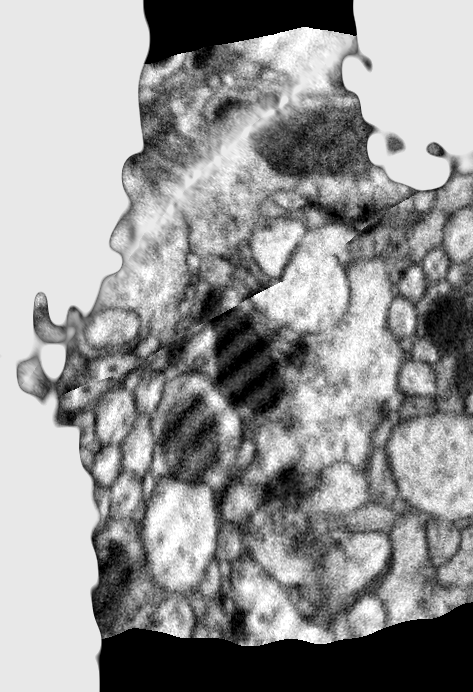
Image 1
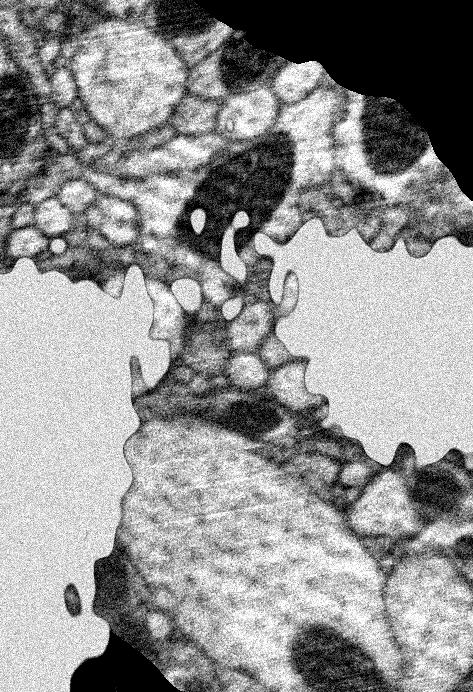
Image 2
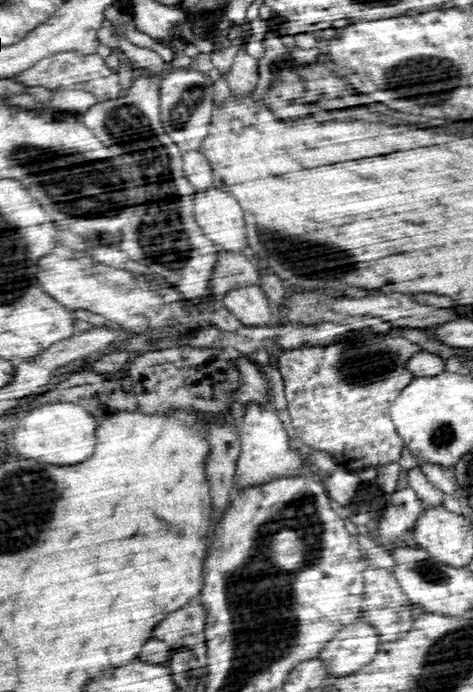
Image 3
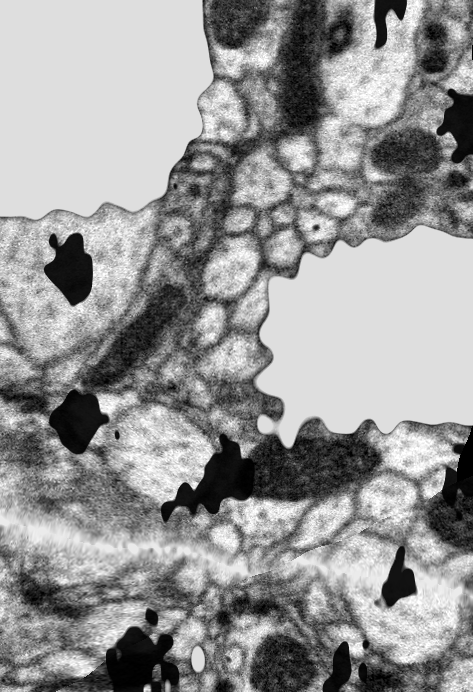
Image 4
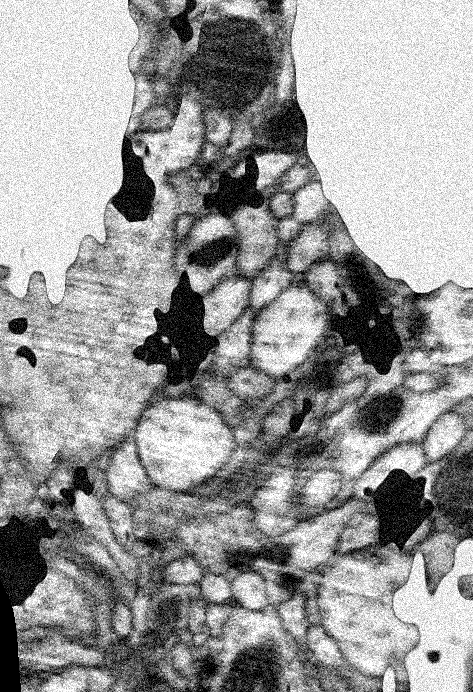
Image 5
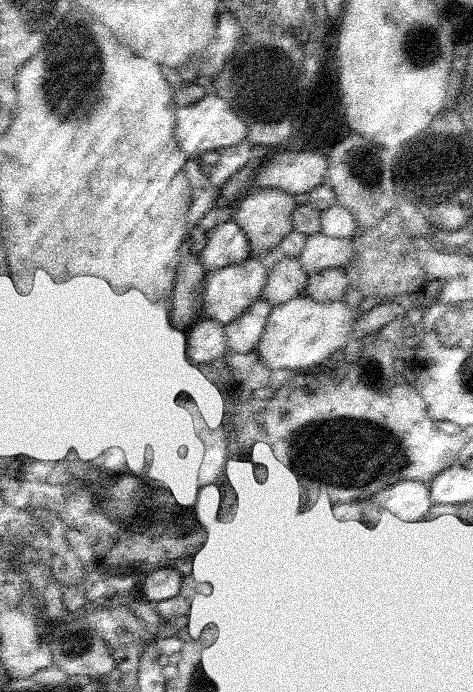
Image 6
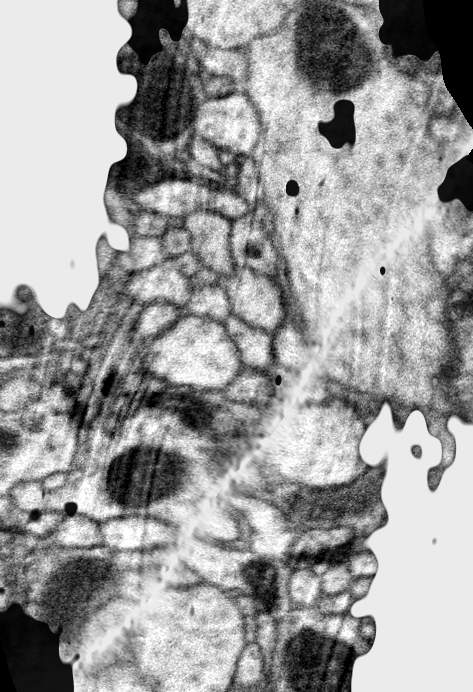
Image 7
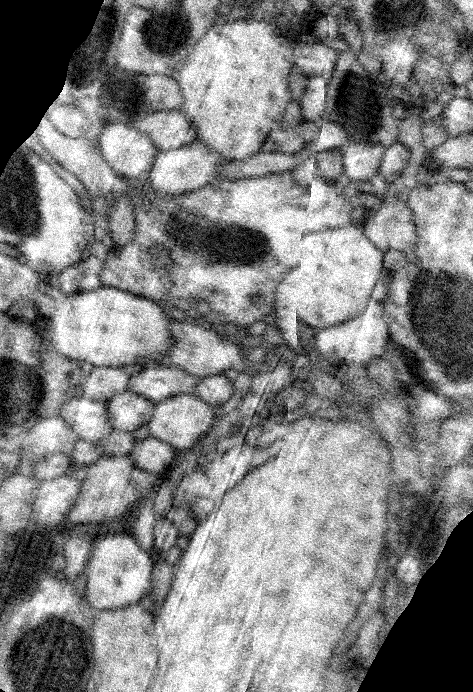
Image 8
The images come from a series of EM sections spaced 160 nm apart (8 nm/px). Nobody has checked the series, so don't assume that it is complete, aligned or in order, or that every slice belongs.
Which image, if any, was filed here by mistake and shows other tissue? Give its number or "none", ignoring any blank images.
3

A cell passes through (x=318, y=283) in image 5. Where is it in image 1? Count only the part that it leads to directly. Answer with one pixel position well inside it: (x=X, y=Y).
(x=126, y=494)

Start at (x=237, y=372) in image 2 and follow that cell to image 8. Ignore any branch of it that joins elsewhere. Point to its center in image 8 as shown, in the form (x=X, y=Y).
(x=214, y=390)

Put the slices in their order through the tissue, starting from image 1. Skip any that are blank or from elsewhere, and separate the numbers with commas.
1, 8, 4, 2, 6, 7, 5

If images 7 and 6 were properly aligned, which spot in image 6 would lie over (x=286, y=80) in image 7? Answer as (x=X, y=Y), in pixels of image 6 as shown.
(x=124, y=111)

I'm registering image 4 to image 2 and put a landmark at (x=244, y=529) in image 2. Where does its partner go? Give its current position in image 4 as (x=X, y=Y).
(x=82, y=224)

